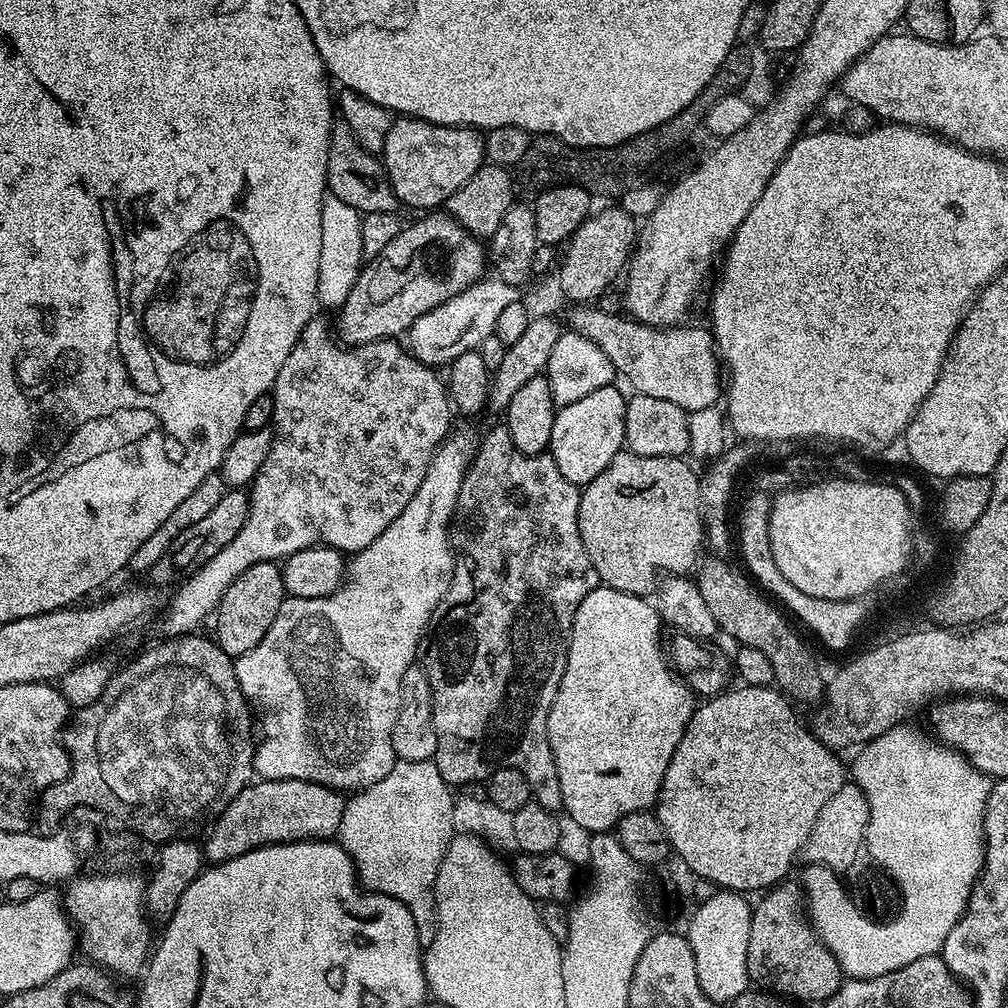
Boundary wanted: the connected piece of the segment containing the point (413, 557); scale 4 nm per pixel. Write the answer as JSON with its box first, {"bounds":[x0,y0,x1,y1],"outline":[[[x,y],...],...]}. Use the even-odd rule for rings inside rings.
{"bounds":[235,436,474,794],"outline":[[[456,436],[445,439],[437,457],[433,460],[422,486],[410,498],[406,510],[370,542],[360,552],[355,553],[347,561],[346,575],[339,588],[331,592],[329,596],[318,598],[294,598],[288,596],[282,602],[274,622],[270,622],[270,630],[254,650],[246,650],[246,654],[235,657],[236,677],[242,694],[248,699],[251,711],[258,721],[258,728],[264,731],[264,737],[259,737],[256,744],[256,762],[254,772],[257,777],[266,780],[306,780],[310,784],[321,784],[324,788],[339,790],[344,794],[355,794],[365,788],[369,788],[374,782],[386,778],[390,770],[396,765],[397,759],[392,745],[392,731],[394,722],[398,718],[400,709],[400,687],[402,686],[402,674],[410,667],[418,656],[418,649],[425,639],[429,623],[436,612],[441,600],[445,599],[448,584],[452,580],[452,565],[454,553],[450,543],[450,525],[456,511],[456,502],[460,498],[460,486],[464,482],[469,463],[474,455],[474,440],[468,436]]]}

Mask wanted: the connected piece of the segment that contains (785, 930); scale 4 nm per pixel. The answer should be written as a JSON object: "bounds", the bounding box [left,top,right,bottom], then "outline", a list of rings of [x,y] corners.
{"bounds":[748,890,842,1000],"outline":[[[778,890],[771,891],[768,894],[770,896],[758,908],[755,907],[752,915],[748,943],[749,977],[753,981],[769,980],[777,993],[785,992],[796,1000],[829,1000],[842,983],[840,964],[813,932],[802,907],[801,893],[797,891],[798,893],[780,894],[776,891]]]}

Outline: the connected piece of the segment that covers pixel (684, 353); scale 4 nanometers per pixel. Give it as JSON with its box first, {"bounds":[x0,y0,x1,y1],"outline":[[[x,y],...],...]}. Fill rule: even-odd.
{"bounds":[571,306,722,413],"outline":[[[576,306],[572,312],[571,331],[581,332],[584,336],[591,336],[597,346],[610,358],[621,377],[625,376],[636,387],[635,391],[641,396],[650,398],[666,398],[666,402],[674,402],[674,406],[692,413],[703,408],[713,407],[715,401],[722,396],[722,364],[718,359],[718,345],[709,329],[680,328],[674,326],[668,329],[654,328],[648,324],[641,324],[631,318],[619,320],[608,312],[596,308],[600,306]]]}

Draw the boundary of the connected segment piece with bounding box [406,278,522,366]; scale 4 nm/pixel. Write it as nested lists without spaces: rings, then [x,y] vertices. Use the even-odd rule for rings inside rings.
[[[498,278],[491,279],[477,281],[442,306],[416,319],[406,334],[406,344],[411,354],[430,366],[437,365],[437,360],[448,364],[468,349],[479,347],[478,344],[488,336],[490,338],[495,333],[503,308],[522,298],[521,289],[517,285]]]

